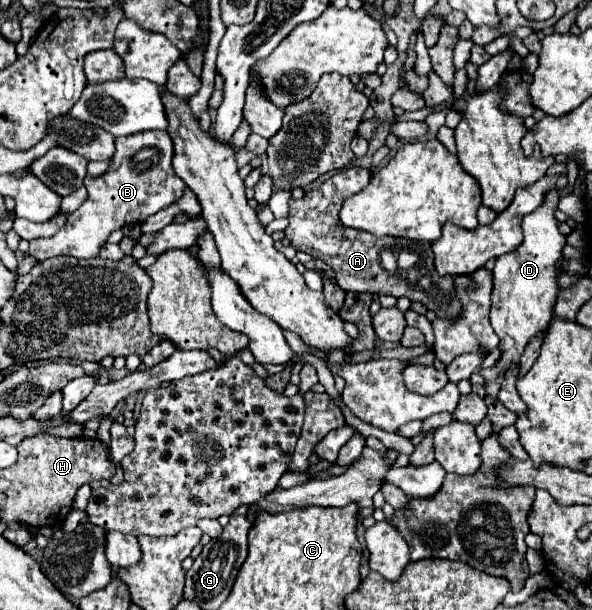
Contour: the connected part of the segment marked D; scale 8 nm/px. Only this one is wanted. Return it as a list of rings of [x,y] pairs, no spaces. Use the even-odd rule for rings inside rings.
[[[549,190],[545,194],[543,204],[523,218],[523,244],[511,254],[503,254],[497,258],[493,268],[493,292],[491,292],[491,326],[499,336],[499,348],[503,352],[501,360],[491,368],[481,370],[485,380],[495,380],[499,374],[513,364],[519,364],[519,358],[527,346],[527,342],[551,322],[551,306],[555,306],[555,298],[559,294],[557,286],[557,262],[563,258],[565,236],[557,228],[555,210],[559,204],[559,190]]]

